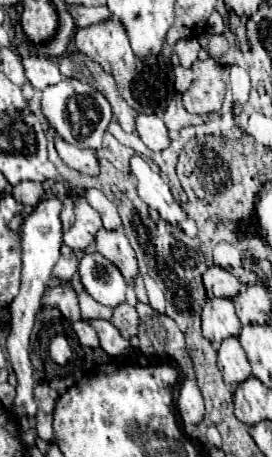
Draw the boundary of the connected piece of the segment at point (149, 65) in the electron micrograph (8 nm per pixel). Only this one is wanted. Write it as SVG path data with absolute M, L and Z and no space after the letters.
M106 19L106 21L94 23L90 27L78 29L74 41L76 41L78 51L82 51L88 57L92 57L96 63L102 65L104 71L114 75L122 97L126 99L126 103L134 111L162 115L164 109L168 107L168 103L172 101L172 97L176 95L176 89L174 89L174 67L172 67L170 59L166 59L162 53L154 55L154 57L138 59L132 53L130 41L128 41L128 33L126 33L124 25L118 19Z

